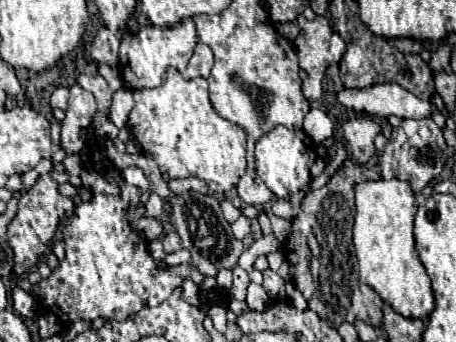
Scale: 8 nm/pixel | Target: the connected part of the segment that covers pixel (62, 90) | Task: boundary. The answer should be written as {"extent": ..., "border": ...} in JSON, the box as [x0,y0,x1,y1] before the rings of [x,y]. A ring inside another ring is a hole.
{"extent":[50,87,69,109],"border":[[[58,87],[50,97],[50,105],[53,108],[67,109],[69,99],[69,89],[67,87]]]}

